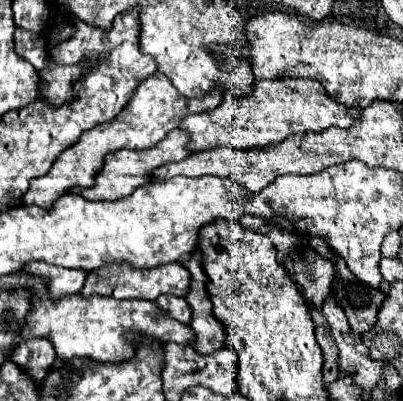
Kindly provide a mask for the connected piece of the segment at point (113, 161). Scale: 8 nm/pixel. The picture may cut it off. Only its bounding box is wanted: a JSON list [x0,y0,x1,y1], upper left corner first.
[71,129,189,201]

